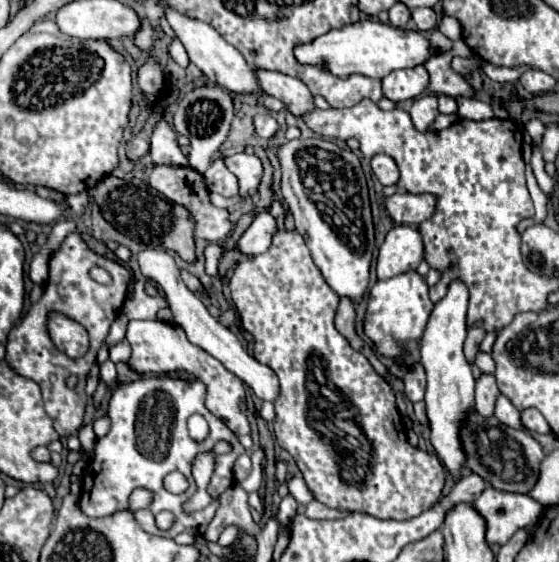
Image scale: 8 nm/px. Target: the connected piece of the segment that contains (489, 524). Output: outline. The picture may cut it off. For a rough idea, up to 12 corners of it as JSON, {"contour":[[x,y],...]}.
{"contour":[[485,489],[473,509],[487,543],[505,545],[537,523],[543,505],[529,495]]}

